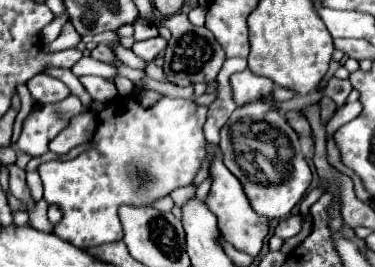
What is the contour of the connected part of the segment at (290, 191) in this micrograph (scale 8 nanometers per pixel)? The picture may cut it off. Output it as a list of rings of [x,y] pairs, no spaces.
[[[252,102],[234,110],[234,116],[230,116],[230,120],[220,130],[220,150],[224,154],[224,166],[242,182],[252,208],[260,216],[268,216],[270,220],[286,218],[310,186],[312,172],[300,152],[300,138],[288,126],[286,118],[264,102]]]

